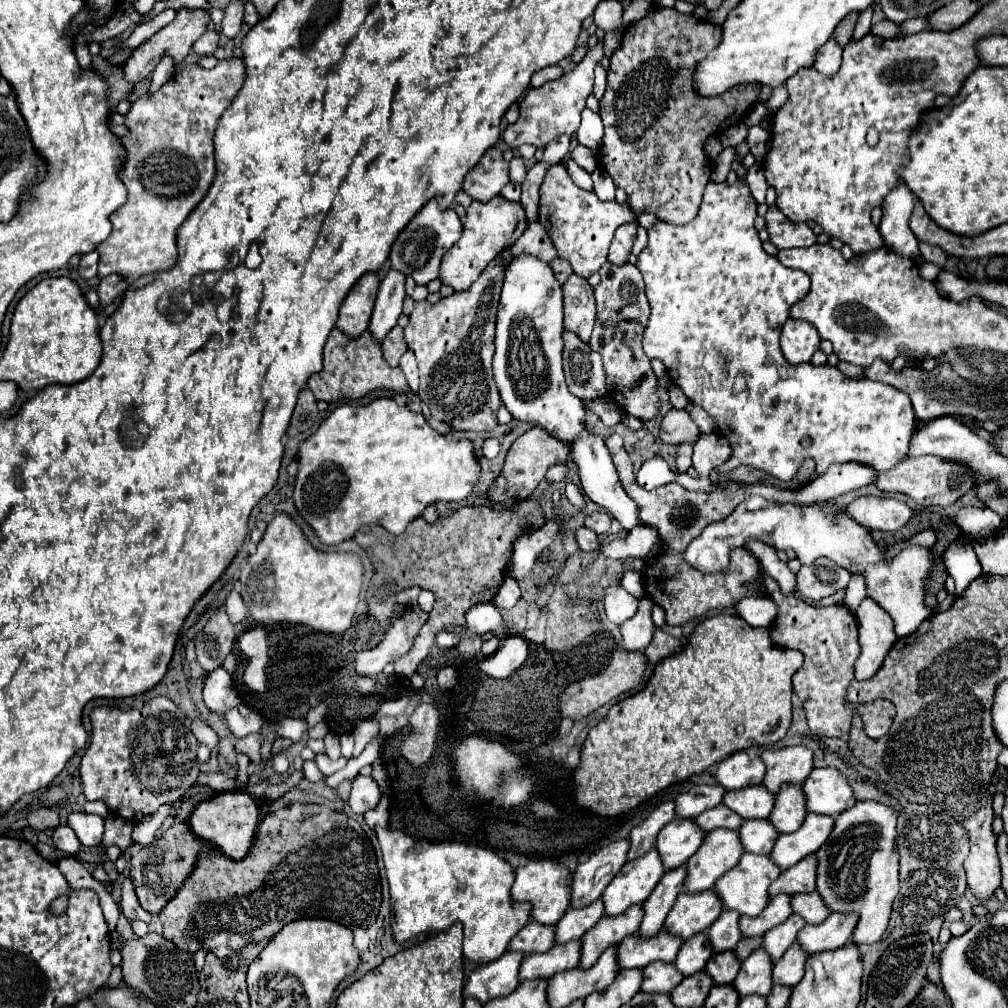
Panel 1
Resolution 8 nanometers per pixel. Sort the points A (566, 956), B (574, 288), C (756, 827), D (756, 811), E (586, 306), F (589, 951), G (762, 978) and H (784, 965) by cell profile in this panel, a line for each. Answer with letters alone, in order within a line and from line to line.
A
B E
C
D
F
G
H

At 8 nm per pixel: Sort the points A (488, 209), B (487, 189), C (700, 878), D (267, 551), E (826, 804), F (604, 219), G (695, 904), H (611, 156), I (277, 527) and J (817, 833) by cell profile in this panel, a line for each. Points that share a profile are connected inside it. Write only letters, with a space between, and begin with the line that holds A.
A
B
C
D I
E
F
G
H
J

